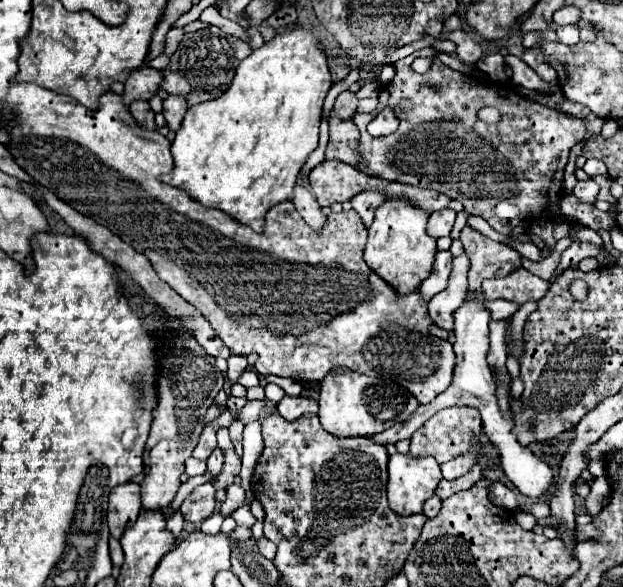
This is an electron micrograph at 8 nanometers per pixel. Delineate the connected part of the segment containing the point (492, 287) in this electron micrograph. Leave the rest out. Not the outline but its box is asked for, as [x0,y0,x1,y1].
[482,269,550,303]

